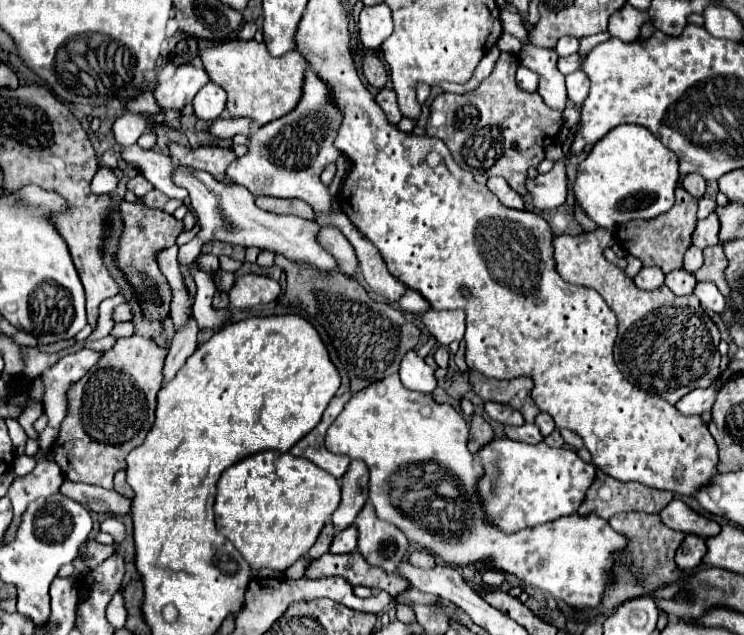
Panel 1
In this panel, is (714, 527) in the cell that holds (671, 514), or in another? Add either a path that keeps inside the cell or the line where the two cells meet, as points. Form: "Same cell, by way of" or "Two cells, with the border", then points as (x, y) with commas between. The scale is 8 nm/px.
Same cell, by way of (692, 524)

